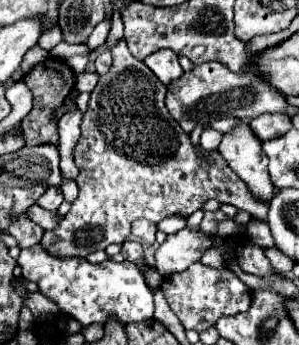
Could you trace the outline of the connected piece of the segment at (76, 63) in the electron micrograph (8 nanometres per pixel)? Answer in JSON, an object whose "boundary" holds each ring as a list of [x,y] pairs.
{"boundary":[[[74,55],[66,60],[67,64],[73,70],[75,74],[82,73],[86,70],[86,66],[89,62],[89,55]]]}

